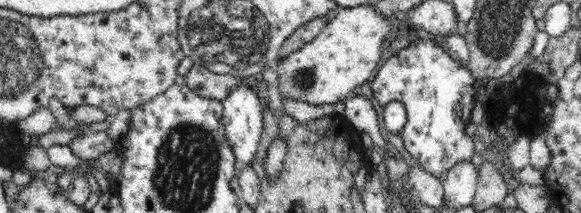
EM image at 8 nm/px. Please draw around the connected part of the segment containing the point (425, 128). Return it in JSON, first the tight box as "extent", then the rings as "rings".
{"extent":[372,31,480,180],"rings":[[[413,31],[413,33],[415,34],[413,41],[411,41],[406,48],[398,50],[395,57],[389,58],[374,77],[374,81],[372,81],[372,97],[374,102],[379,103],[379,105],[382,105],[382,107],[384,107],[387,103],[403,103],[405,105],[407,111],[407,122],[403,126],[402,130],[399,131],[404,149],[410,154],[410,156],[418,161],[424,170],[444,180],[447,170],[452,168],[457,162],[460,162],[461,160],[476,160],[474,154],[474,143],[472,142],[472,138],[466,136],[464,130],[471,122],[471,113],[474,109],[474,100],[476,100],[476,95],[479,92],[480,87],[477,79],[474,77],[474,74],[467,68],[465,63],[462,63],[456,58],[455,55],[450,53],[441,40],[421,32]]]}

